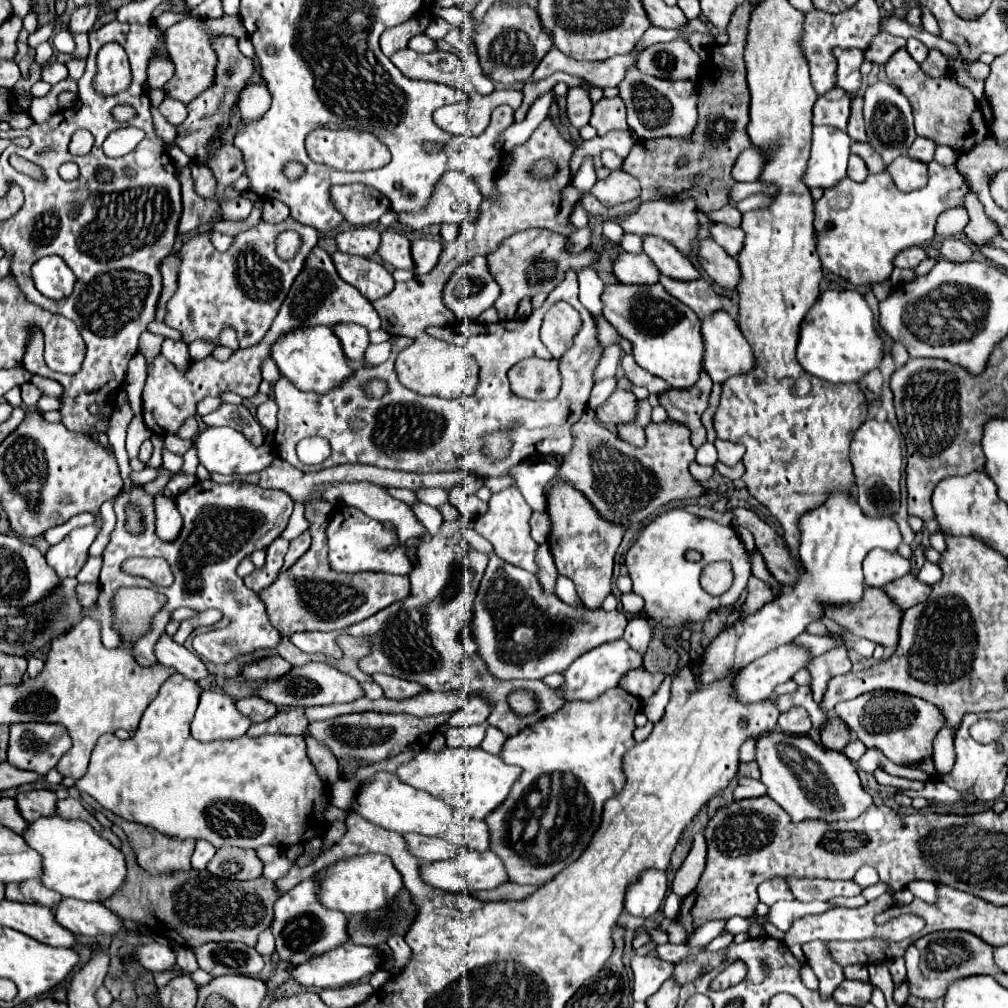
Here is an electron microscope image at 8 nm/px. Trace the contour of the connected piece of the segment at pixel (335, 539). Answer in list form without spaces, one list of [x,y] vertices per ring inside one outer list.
[[[360,509],[354,511],[334,511],[334,517],[328,525],[328,559],[330,565],[340,573],[356,573],[356,571],[384,571],[384,573],[396,573],[396,575],[408,575],[410,573],[410,561],[404,553],[404,545],[388,551],[390,545],[394,545],[398,539],[382,527],[380,521],[372,521],[368,515],[364,515]]]

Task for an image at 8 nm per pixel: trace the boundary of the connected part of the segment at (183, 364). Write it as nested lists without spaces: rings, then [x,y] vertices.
[[[166,339],[166,341],[162,343],[162,355],[164,355],[172,365],[176,365],[176,369],[180,369],[180,371],[188,369],[188,365],[190,365],[188,345],[184,345],[182,341]]]

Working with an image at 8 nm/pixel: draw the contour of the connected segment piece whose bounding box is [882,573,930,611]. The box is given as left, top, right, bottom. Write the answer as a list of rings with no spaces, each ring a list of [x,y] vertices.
[[[908,573],[902,579],[890,581],[888,585],[884,585],[882,591],[896,603],[898,609],[906,611],[912,605],[916,605],[920,601],[926,601],[928,593],[930,593],[930,587],[924,585],[924,583],[920,583],[914,575]]]

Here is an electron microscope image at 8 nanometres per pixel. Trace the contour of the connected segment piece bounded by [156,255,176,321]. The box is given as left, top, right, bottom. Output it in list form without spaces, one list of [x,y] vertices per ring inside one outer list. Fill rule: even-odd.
[[[166,257],[162,261],[162,293],[156,305],[156,319],[164,321],[166,315],[166,303],[172,297],[172,293],[176,291],[176,257]]]

